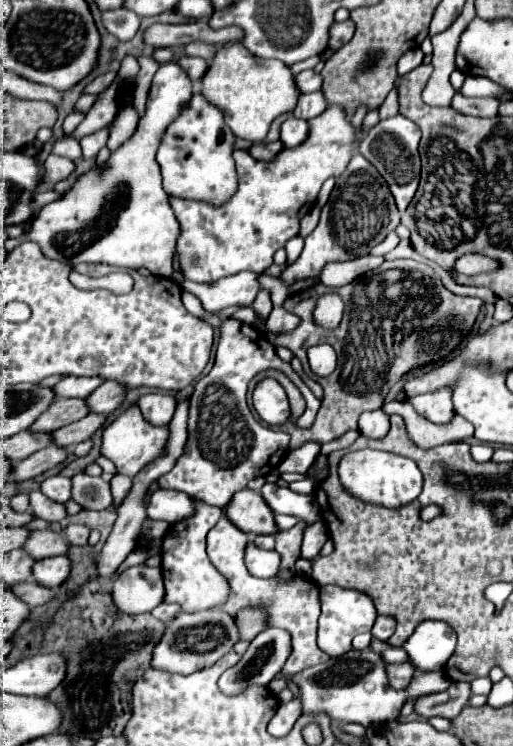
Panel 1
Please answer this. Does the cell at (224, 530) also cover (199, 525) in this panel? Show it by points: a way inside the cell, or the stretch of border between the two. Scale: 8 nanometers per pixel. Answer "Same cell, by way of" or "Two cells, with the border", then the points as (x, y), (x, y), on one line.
Two cells, with the border (230, 585), (225, 577), (221, 575), (221, 572), (217, 571), (217, 568), (211, 563), (206, 552), (207, 535), (224, 514)

